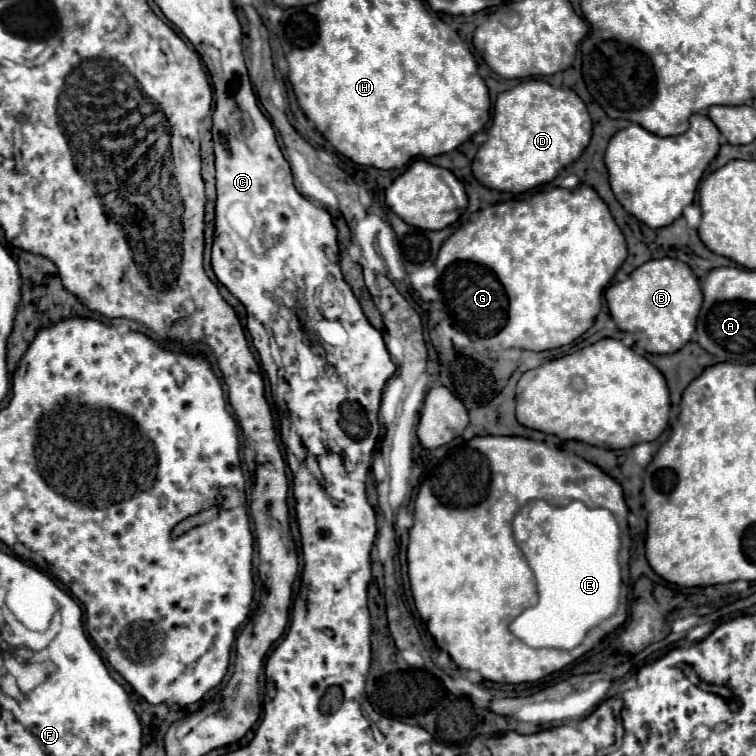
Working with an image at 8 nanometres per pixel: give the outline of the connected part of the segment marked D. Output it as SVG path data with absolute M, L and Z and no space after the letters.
M528 80L502 92L494 106L488 142L480 146L472 162L476 180L500 192L528 192L552 182L558 172L578 160L592 136L592 120L586 104L570 88L554 88L544 80Z

